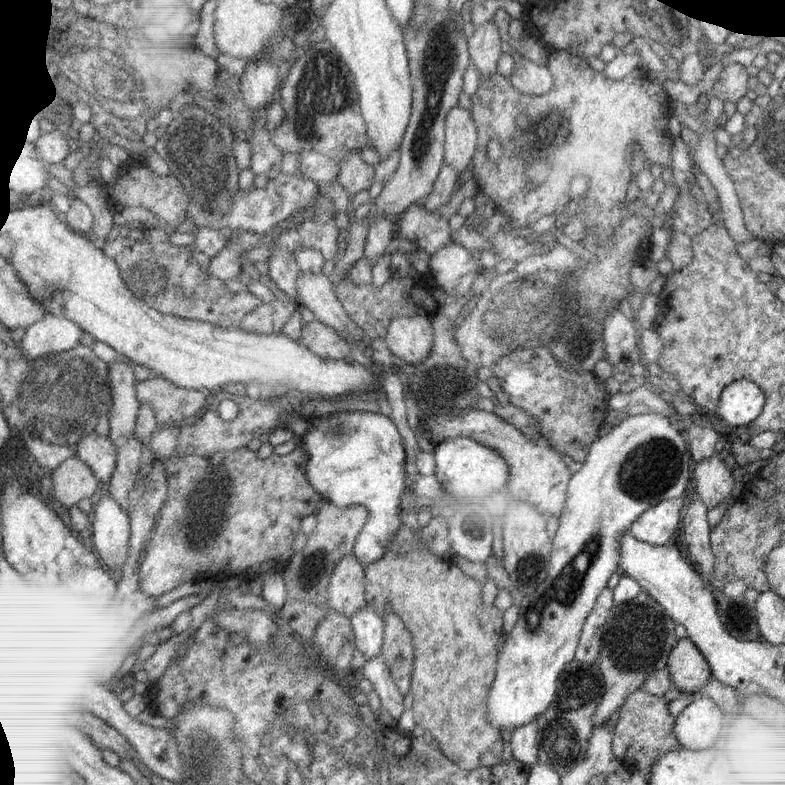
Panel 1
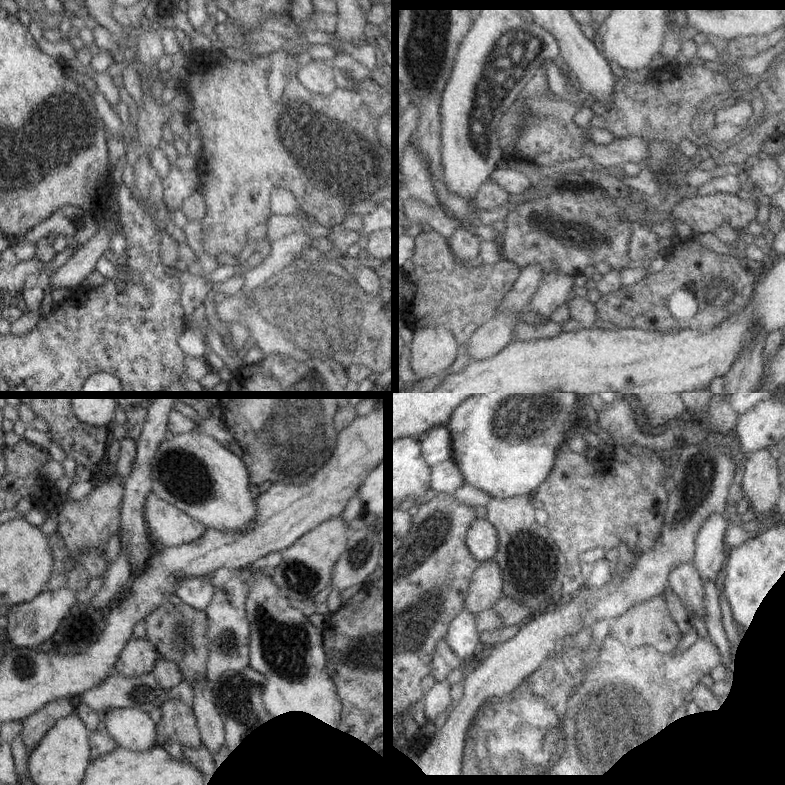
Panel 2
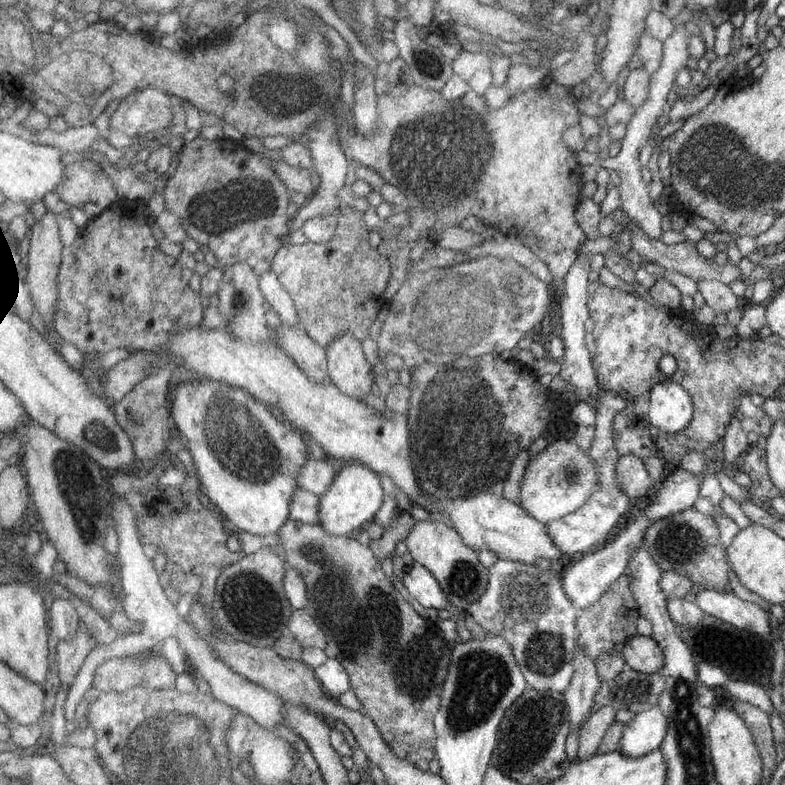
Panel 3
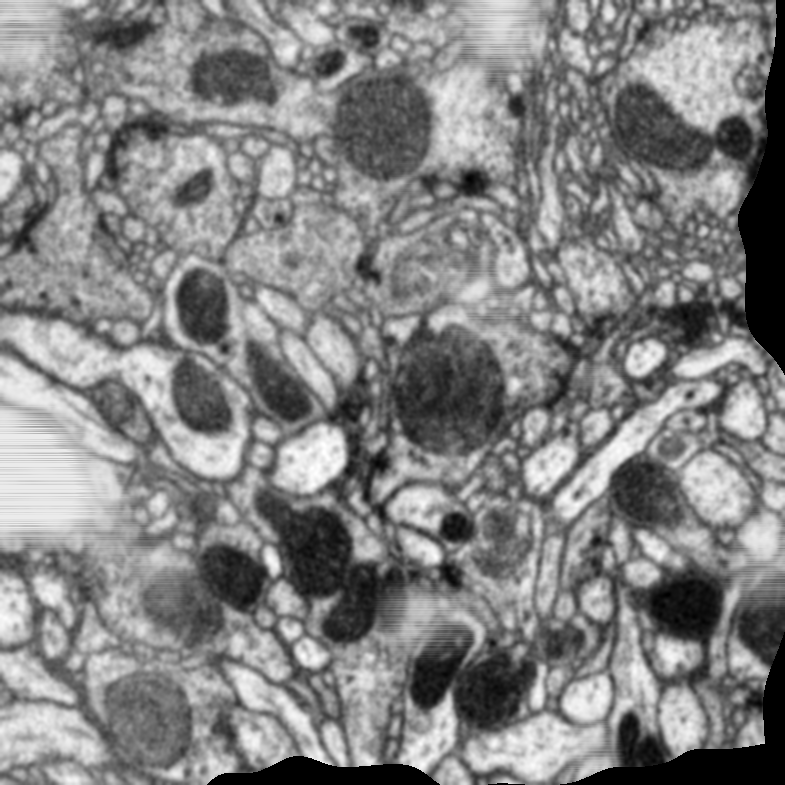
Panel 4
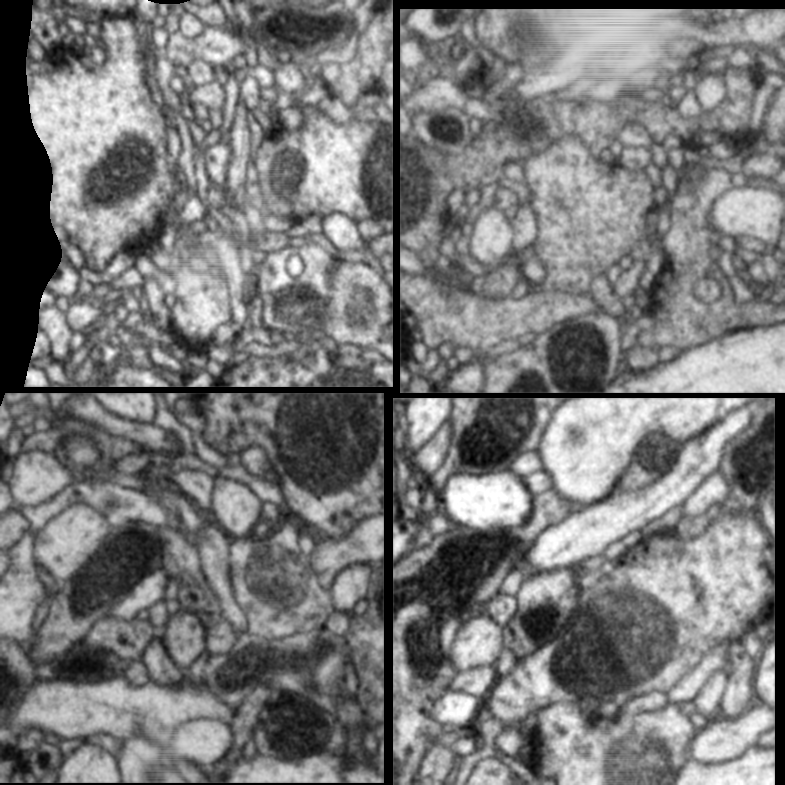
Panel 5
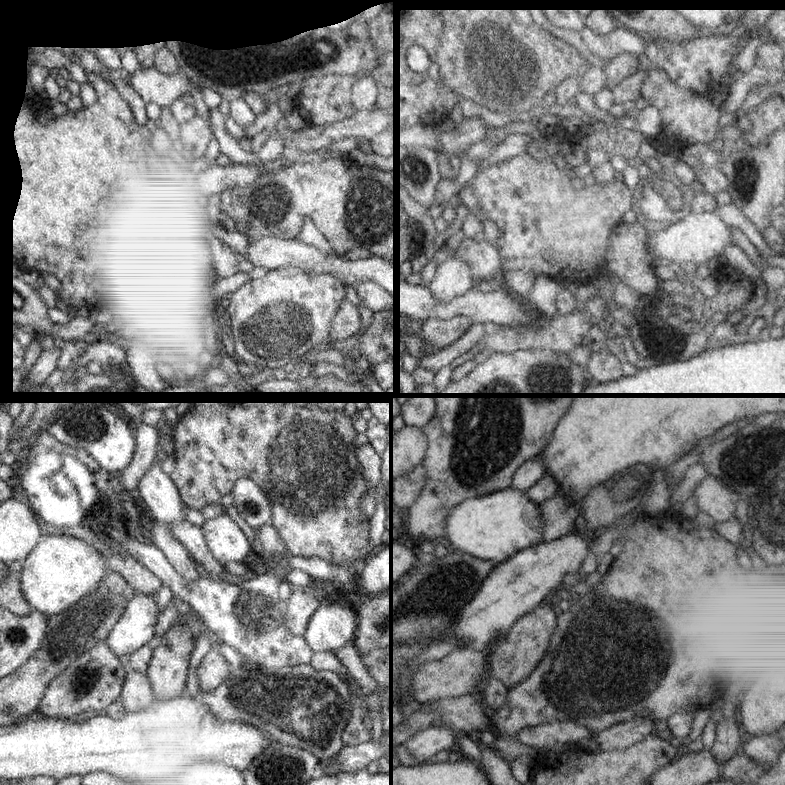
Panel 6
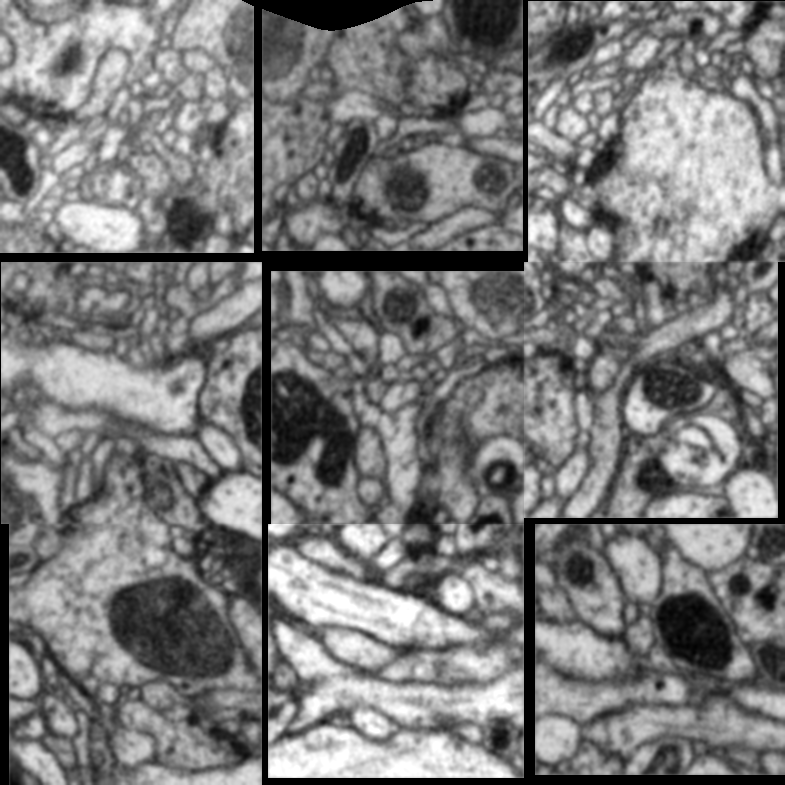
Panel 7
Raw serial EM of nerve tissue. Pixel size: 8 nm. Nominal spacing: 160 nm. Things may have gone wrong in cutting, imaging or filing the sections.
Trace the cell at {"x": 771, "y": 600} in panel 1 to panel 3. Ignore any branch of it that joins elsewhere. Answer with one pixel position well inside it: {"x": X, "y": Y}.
{"x": 744, "y": 615}

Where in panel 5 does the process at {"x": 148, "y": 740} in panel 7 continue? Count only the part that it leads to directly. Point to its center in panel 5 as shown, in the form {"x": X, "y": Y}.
{"x": 724, "y": 740}

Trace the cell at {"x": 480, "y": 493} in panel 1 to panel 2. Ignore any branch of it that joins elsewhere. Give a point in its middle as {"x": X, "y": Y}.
{"x": 398, "y": 471}

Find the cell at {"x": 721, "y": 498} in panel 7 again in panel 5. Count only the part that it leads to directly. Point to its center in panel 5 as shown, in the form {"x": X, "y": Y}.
{"x": 66, "y": 542}

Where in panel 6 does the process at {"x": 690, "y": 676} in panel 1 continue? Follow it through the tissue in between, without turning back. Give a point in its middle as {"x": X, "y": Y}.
{"x": 169, "y": 664}

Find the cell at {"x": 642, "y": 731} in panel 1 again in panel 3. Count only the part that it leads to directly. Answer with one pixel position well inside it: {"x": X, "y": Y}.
{"x": 593, "y": 731}

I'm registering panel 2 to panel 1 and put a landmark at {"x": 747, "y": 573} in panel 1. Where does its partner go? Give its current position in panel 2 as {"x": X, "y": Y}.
{"x": 68, "y": 568}

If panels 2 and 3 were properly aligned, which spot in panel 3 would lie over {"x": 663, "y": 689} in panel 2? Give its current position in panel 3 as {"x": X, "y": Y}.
{"x": 121, "y": 728}

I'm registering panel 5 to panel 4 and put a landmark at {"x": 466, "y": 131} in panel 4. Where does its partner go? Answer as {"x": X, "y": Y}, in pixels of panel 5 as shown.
{"x": 312, "y": 173}

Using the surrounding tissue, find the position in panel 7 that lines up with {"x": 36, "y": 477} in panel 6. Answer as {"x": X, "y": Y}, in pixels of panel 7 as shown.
{"x": 721, "y": 441}

